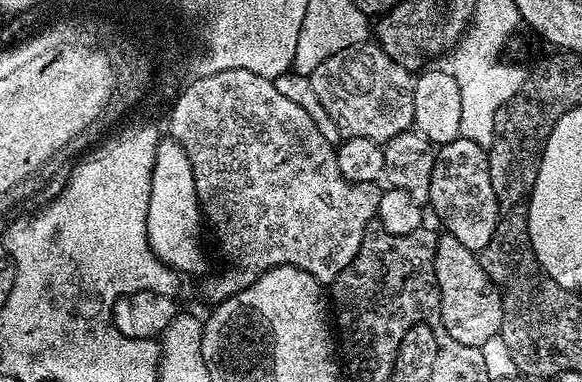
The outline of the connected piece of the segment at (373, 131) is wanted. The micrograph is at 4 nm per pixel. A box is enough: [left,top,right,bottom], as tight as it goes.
[308,40,415,144]

